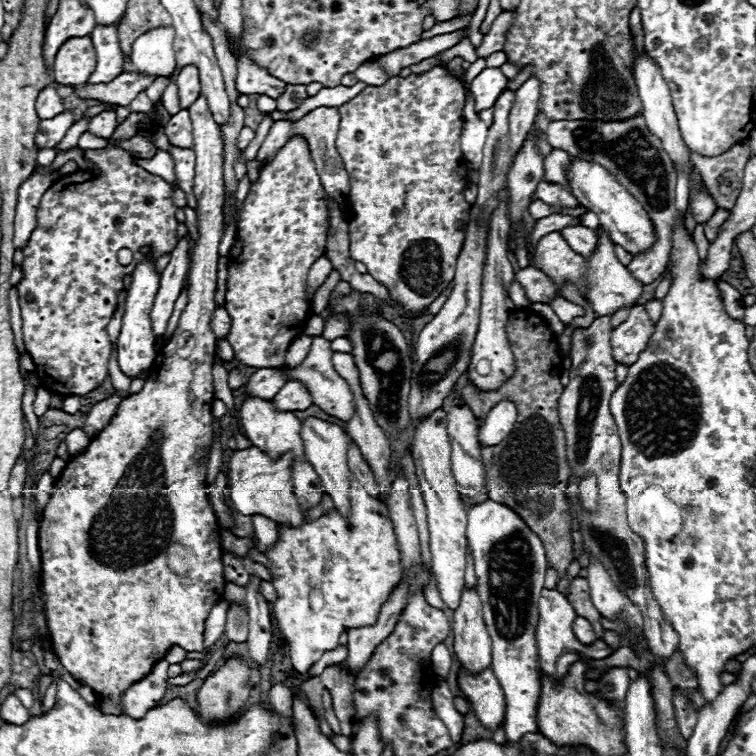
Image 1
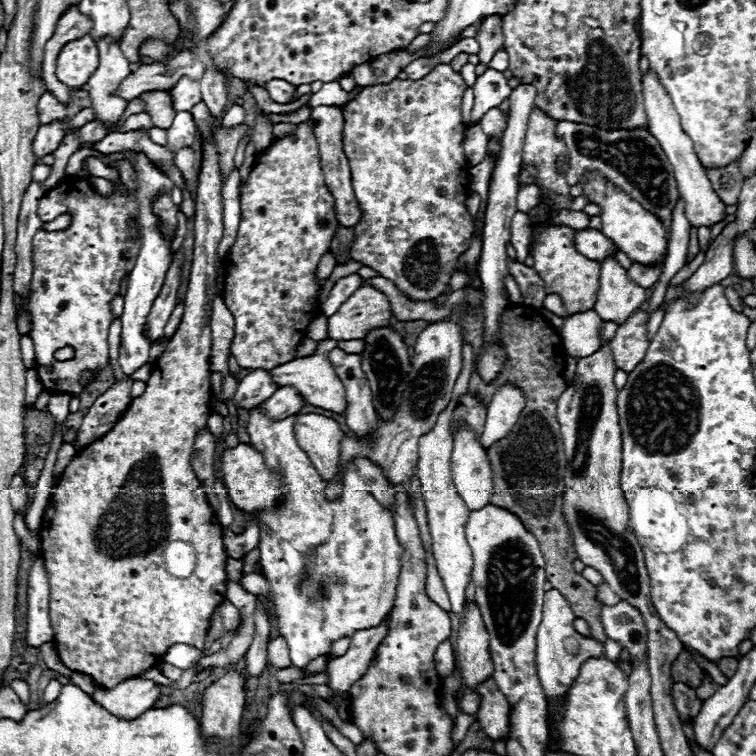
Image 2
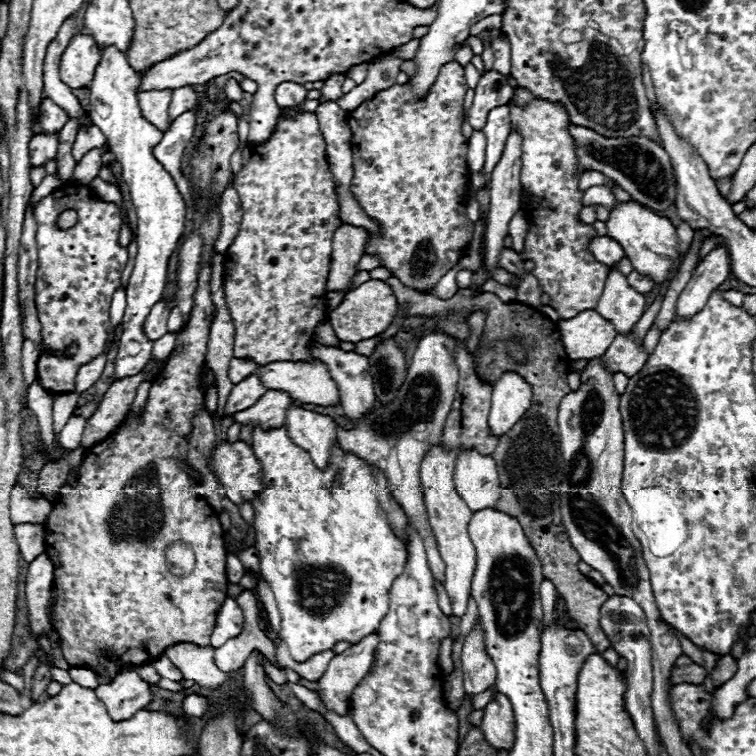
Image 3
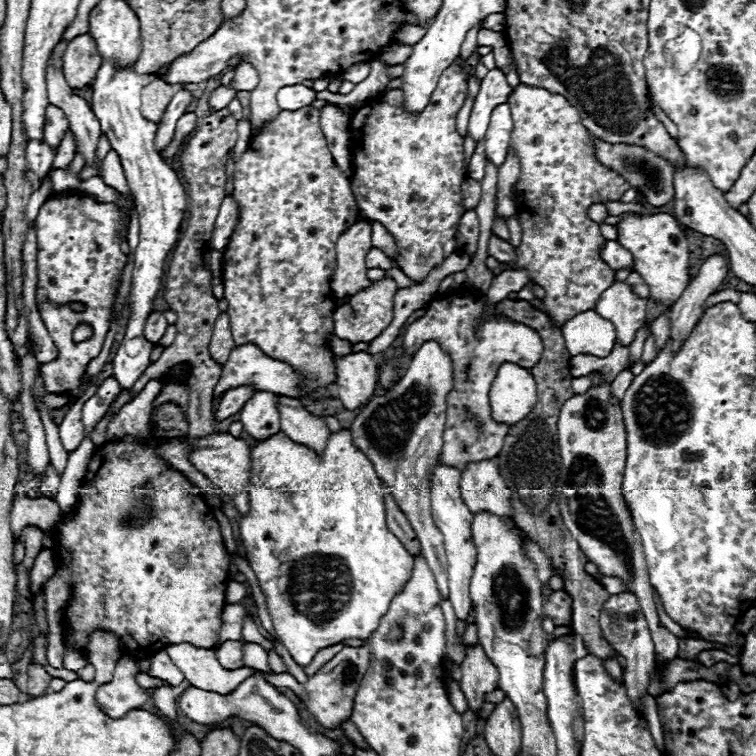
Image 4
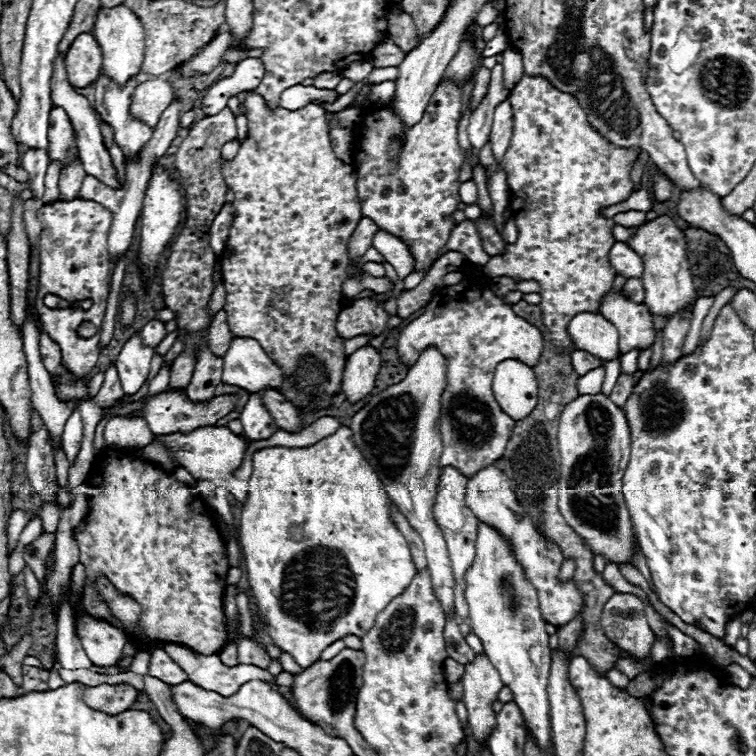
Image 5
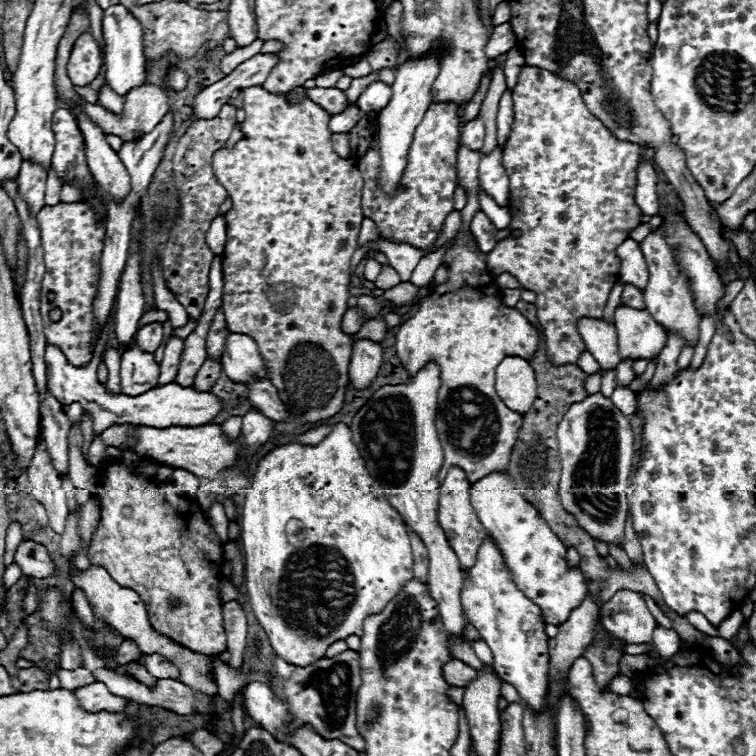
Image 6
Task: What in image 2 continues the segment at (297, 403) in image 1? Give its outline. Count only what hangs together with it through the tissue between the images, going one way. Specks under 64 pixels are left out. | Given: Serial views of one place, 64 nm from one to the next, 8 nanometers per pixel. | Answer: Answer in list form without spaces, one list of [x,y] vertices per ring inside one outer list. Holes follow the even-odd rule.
[[[284,386],[284,388],[278,388],[268,400],[264,400],[260,406],[262,406],[262,412],[266,416],[270,416],[272,420],[284,420],[296,412],[300,412],[300,408],[304,406],[306,402],[302,400],[302,396],[290,388],[290,386]]]

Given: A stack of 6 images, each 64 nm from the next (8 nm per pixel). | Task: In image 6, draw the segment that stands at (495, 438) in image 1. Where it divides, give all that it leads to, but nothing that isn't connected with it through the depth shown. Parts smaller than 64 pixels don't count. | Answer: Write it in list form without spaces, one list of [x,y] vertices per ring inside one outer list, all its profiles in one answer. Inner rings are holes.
[[[518,356],[504,358],[496,366],[496,394],[510,410],[526,414],[536,398],[536,374],[532,366]]]

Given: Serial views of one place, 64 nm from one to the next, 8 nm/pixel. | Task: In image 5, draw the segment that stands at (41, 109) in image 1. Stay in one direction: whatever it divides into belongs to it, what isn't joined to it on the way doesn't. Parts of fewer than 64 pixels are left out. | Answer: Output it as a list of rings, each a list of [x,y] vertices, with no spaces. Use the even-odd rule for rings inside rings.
[[[54,108],[50,112],[48,140],[50,140],[50,160],[52,162],[58,160],[58,162],[62,162],[62,168],[66,168],[74,160],[80,160],[72,122],[62,108]]]

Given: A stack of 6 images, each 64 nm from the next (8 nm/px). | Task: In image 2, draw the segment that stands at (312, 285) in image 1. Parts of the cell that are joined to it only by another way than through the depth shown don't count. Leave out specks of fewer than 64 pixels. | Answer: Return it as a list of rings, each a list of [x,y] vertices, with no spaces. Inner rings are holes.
[[[328,252],[328,254],[324,254],[322,256],[322,260],[320,260],[320,264],[318,264],[318,278],[320,278],[320,282],[324,282],[324,280],[328,280],[328,276],[332,274],[332,270],[334,270],[334,256]]]

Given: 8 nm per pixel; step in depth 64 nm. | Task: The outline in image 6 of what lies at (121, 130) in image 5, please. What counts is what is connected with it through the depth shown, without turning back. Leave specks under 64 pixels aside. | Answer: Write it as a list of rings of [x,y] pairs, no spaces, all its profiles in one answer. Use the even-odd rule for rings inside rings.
[[[104,86],[104,88],[102,88],[102,92],[100,92],[100,96],[98,96],[98,104],[100,104],[100,106],[104,106],[106,110],[122,112],[122,108],[124,108],[124,98],[122,98],[122,96],[118,96],[118,94],[114,94],[108,86]]]

